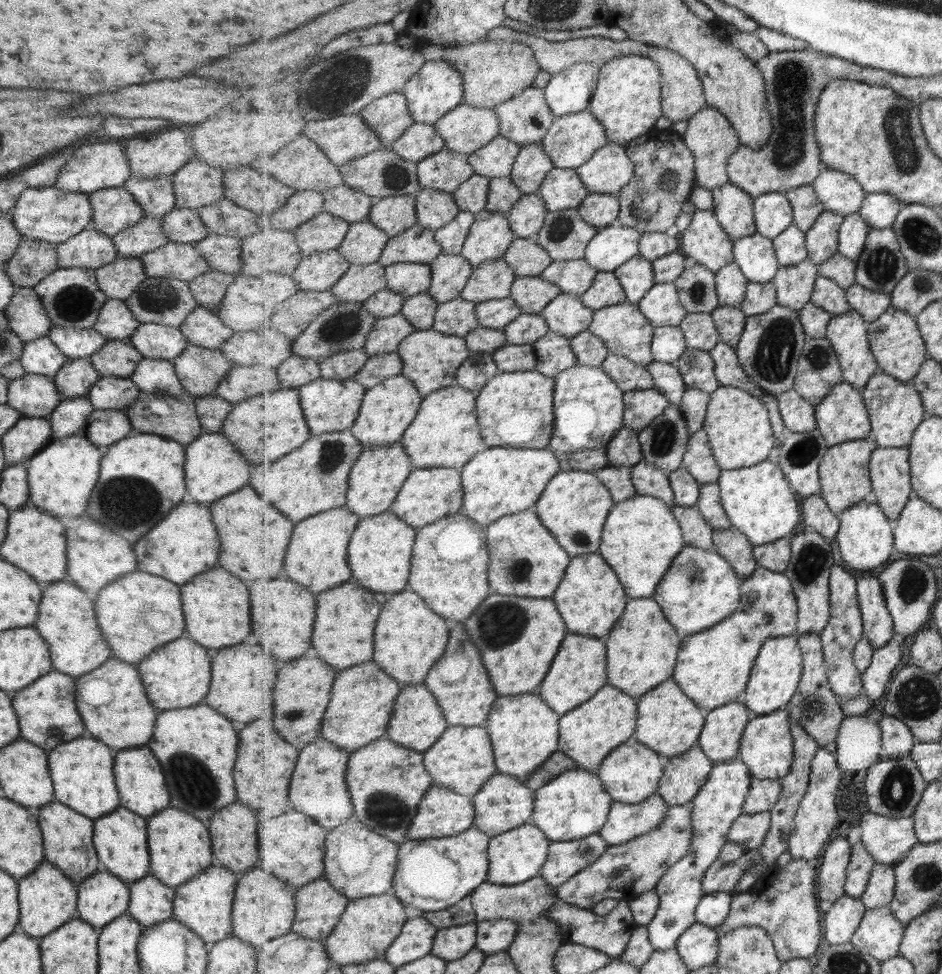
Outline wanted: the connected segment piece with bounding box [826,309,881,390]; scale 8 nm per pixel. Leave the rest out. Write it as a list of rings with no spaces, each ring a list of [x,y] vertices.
[[[852,309],[834,315],[826,337],[833,342],[844,372],[844,380],[862,390],[877,372],[878,359],[871,350],[869,324],[863,315]]]

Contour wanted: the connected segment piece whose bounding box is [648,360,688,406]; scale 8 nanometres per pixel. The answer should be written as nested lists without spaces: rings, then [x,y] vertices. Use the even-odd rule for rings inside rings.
[[[655,360],[648,365],[648,369],[654,375],[654,388],[666,395],[670,399],[670,404],[680,406],[683,395],[688,389],[681,370],[672,363]]]

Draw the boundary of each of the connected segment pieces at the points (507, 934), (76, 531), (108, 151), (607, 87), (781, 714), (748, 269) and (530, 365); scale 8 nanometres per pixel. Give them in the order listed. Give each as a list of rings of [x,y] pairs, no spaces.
[[[501,918],[478,921],[477,946],[487,955],[507,951],[518,936],[518,922]]]
[[[87,516],[81,518],[66,517],[62,518],[61,524],[65,528],[65,572],[71,578],[71,582],[75,586],[79,586],[79,590],[83,590],[83,594],[87,594],[87,598],[95,600],[97,592],[113,582],[115,578],[119,578],[121,574],[129,574],[135,570],[135,556],[131,546],[121,540],[119,536],[111,534],[107,528],[95,524],[93,520],[89,520]]]
[[[92,143],[81,145],[71,153],[60,166],[53,187],[63,193],[89,195],[97,190],[122,187],[123,182],[131,177],[130,168],[120,143]]]
[[[642,55],[615,58],[602,67],[602,77],[598,82],[599,88],[589,110],[607,128],[611,143],[627,146],[644,134],[655,132],[655,123],[664,116],[663,72],[659,63]]]
[[[787,708],[774,713],[757,715],[746,726],[739,756],[750,766],[751,774],[759,779],[782,779],[790,774],[794,764],[794,735],[790,731],[791,718]]]
[[[759,232],[734,241],[734,262],[741,267],[749,282],[773,282],[781,267],[778,263],[774,239],[767,238],[766,235]]]
[[[505,345],[498,348],[493,358],[501,373],[536,370],[538,355],[531,345]]]

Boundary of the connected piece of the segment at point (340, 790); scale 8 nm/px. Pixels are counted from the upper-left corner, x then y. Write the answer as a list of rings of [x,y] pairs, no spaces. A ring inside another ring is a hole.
[[[317,738],[311,746],[305,746],[299,756],[299,766],[295,770],[295,778],[291,780],[291,804],[299,812],[313,814],[315,822],[323,828],[337,828],[355,818],[355,805],[346,781],[350,756],[350,751],[327,742],[325,738]]]

